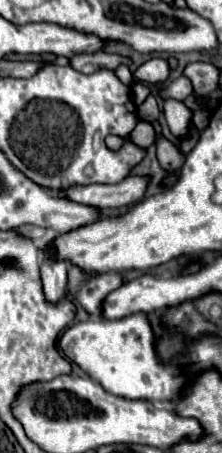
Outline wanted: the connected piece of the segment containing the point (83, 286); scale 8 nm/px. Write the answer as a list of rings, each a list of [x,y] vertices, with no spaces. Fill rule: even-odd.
[[[70,267],[68,269],[68,287],[70,291],[78,297],[80,305],[92,313],[92,315],[100,315],[100,301],[116,287],[122,285],[122,275],[112,271],[112,273],[104,273],[98,277],[86,277],[80,269]]]

